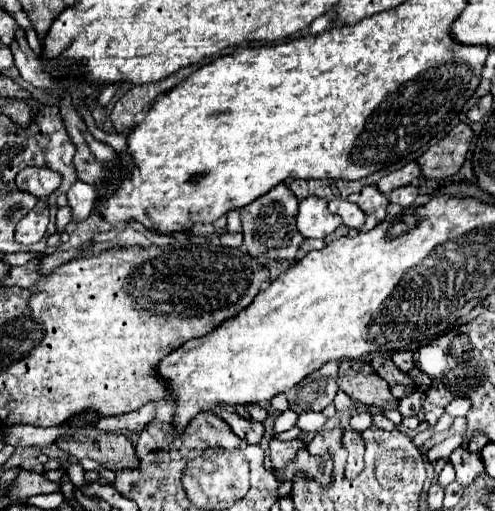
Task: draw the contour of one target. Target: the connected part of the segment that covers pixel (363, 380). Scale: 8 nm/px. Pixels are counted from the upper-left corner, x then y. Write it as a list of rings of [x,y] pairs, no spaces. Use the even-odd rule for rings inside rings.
[[[341,360],[337,384],[355,402],[361,402],[367,406],[383,406],[387,410],[397,410],[397,402],[387,382],[379,378],[375,370],[371,370],[369,362]]]

